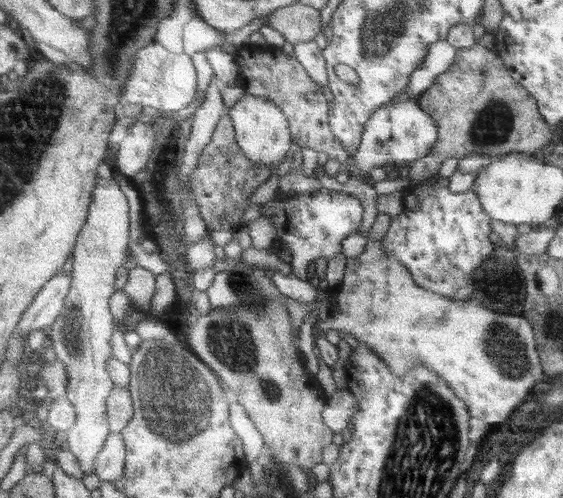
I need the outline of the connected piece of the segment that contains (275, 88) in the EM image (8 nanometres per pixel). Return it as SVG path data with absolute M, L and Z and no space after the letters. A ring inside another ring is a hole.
M255 45L241 46L235 59L241 68L241 85L247 91L247 94L252 94L262 98L268 98L275 104L278 104L280 108L288 115L291 122L291 129L295 138L295 142L301 147L312 148L317 152L325 152L330 158L337 158L342 164L342 169L347 170L348 160L350 160L350 152L344 143L336 136L335 130L331 125L331 108L330 102L328 102L328 96L324 94L320 82L312 78L312 75L308 72L307 67L303 62L295 55L290 56L282 47L266 46L264 50L262 47Z

